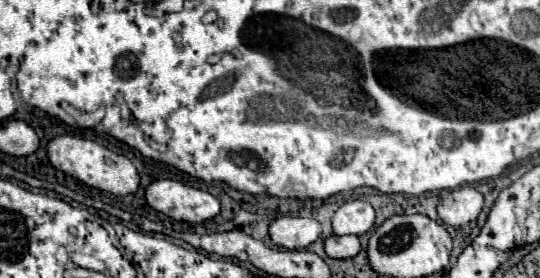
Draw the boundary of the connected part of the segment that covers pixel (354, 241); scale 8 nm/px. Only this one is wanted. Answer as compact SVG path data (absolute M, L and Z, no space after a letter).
M332 235L326 239L326 253L332 259L350 259L356 257L360 253L362 245L360 245L360 237L358 235Z

